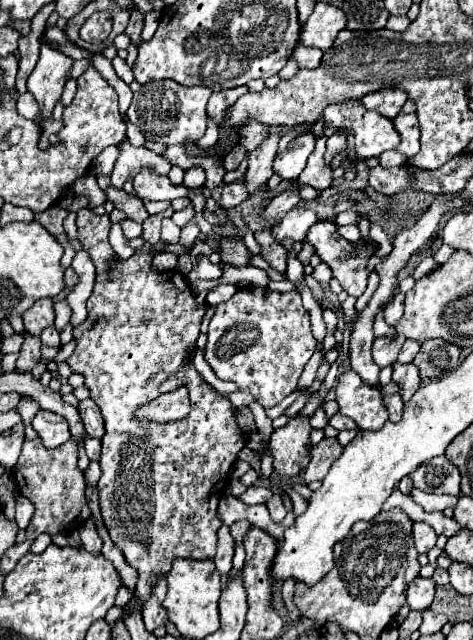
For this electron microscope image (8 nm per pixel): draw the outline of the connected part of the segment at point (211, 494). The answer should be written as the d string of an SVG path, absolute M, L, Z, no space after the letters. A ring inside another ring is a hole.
M89 208L77 212L77 238L97 268L97 280L93 294L87 300L89 316L81 326L73 328L77 348L71 358L67 358L67 364L73 372L85 376L85 386L91 390L91 400L95 400L103 412L105 436L101 438L103 450L99 460L103 474L97 484L101 516L111 540L123 552L127 564L133 566L139 574L133 598L123 608L123 616L117 620L123 622L127 618L129 606L135 602L143 604L151 598L157 580L167 576L175 558L215 558L217 530L221 526L221 520L217 518L217 502L227 484L227 472L235 464L237 452L247 444L247 436L235 424L231 402L225 396L213 392L213 388L197 374L197 370L185 362L187 348L195 348L205 306L195 302L195 296L181 272L151 272L153 254L145 252L143 248L139 248L129 260L119 260L113 268L109 268L107 260L113 258L113 250L107 240L109 226L111 224L107 214L97 216ZM183 384L189 388L191 398L191 414L187 418L165 426L133 422L133 412L139 404L145 404L163 392L173 392Z

